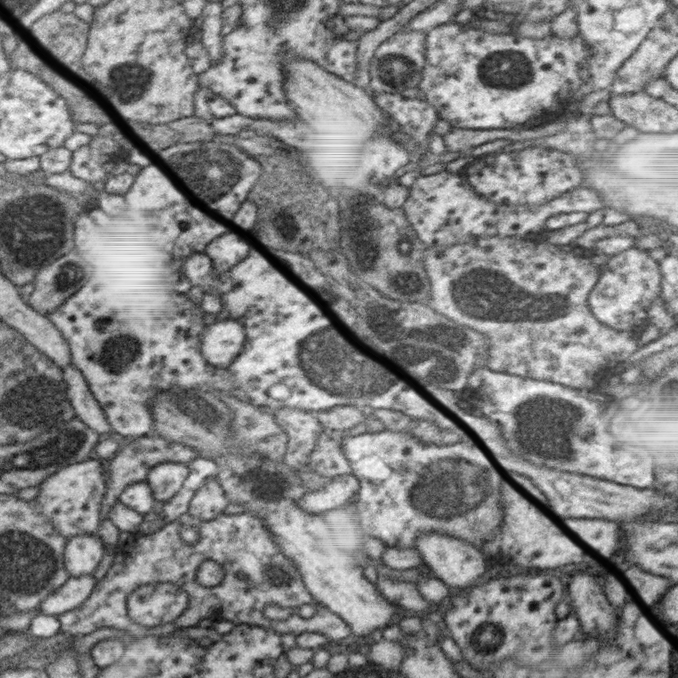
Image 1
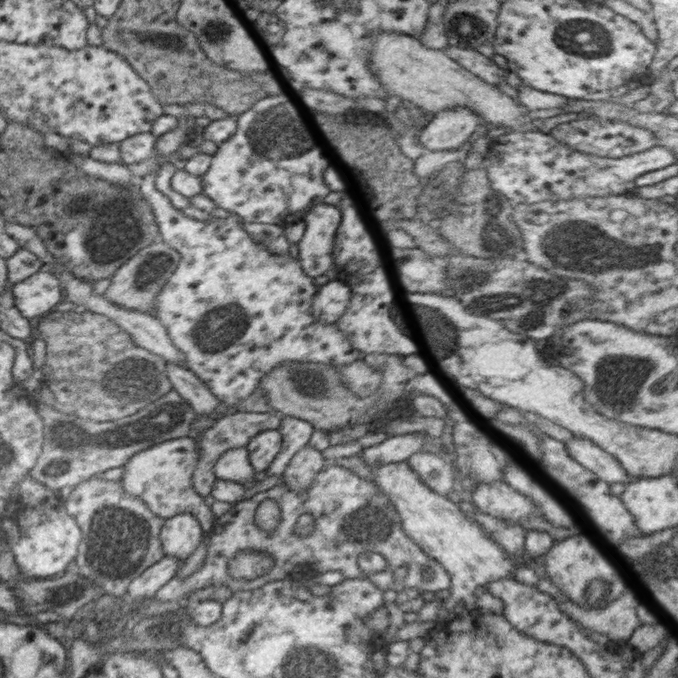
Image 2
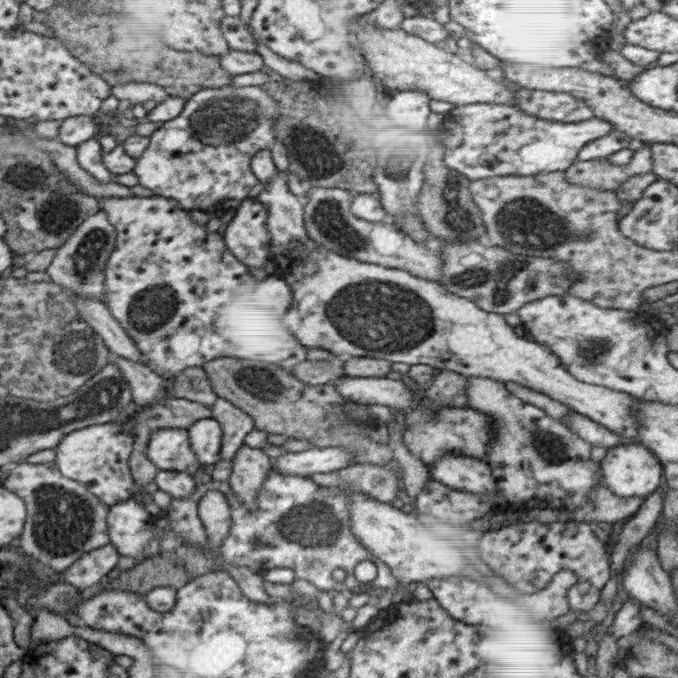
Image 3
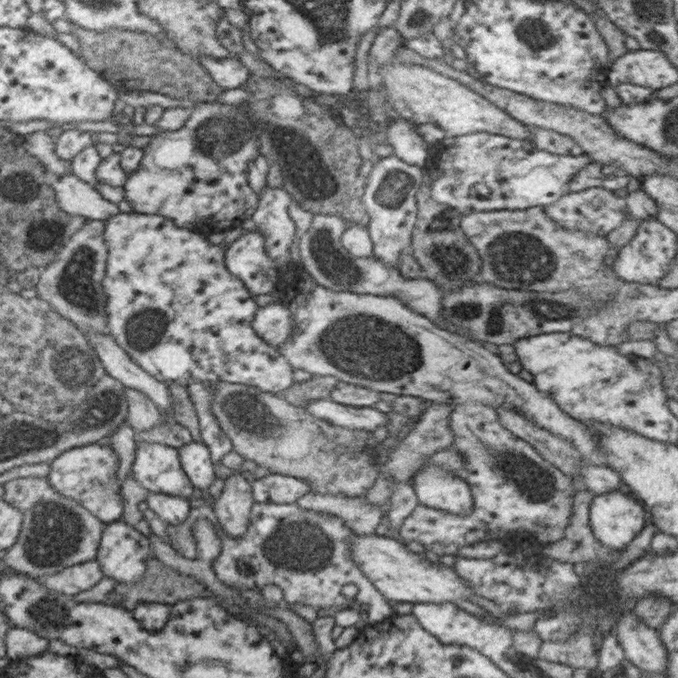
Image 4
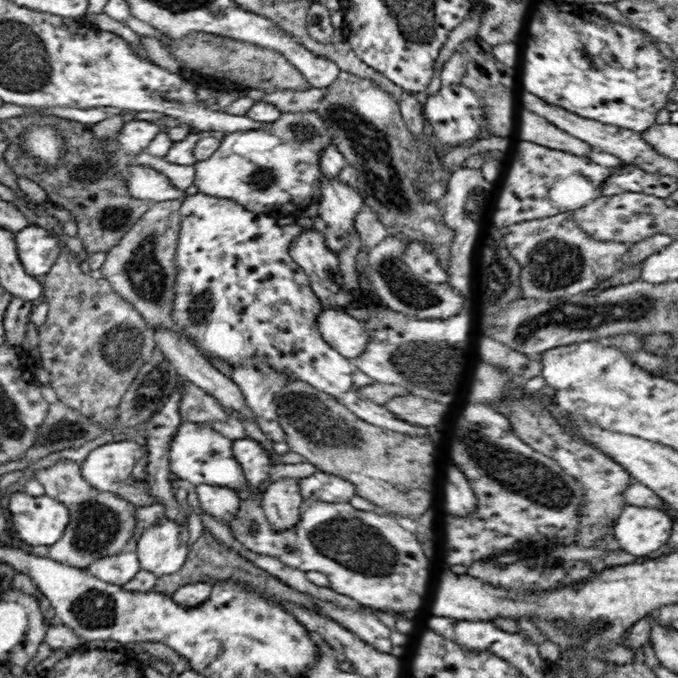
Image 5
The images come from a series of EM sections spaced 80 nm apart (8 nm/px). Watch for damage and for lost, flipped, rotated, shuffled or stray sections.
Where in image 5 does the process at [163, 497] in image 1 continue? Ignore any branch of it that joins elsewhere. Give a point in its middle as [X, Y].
[255, 462]

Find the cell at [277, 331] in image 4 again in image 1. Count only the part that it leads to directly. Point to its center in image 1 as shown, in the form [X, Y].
[225, 339]

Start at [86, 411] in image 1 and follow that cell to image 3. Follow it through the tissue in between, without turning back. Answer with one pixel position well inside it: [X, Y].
[145, 384]

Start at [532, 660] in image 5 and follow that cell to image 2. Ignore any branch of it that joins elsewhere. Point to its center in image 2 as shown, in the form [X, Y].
[617, 672]

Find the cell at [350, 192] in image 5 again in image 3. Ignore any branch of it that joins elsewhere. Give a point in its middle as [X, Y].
[353, 309]

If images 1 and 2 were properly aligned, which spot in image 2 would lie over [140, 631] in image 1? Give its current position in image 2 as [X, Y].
[233, 592]

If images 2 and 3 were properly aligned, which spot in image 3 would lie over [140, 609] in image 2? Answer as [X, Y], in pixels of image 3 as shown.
[87, 588]

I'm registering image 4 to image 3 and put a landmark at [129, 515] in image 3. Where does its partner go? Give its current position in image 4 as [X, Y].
[119, 532]

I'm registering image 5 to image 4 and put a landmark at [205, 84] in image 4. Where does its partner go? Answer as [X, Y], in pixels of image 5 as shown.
[296, 82]

